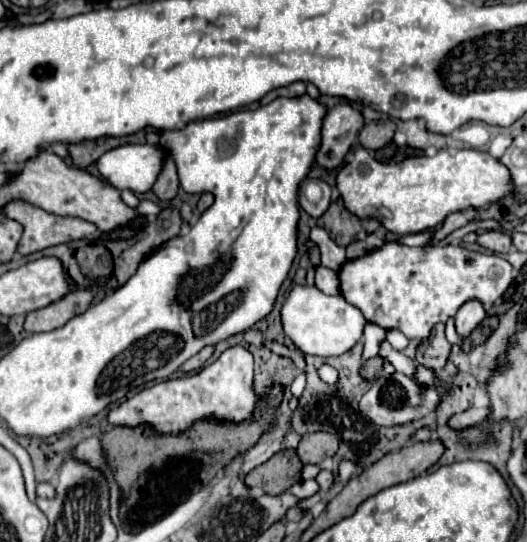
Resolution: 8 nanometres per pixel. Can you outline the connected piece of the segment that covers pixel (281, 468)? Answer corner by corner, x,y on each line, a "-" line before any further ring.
284,450
274,454
268,462
260,464
246,474
246,486
262,488
266,494
282,494
294,482
300,482
302,462
296,458
296,450

